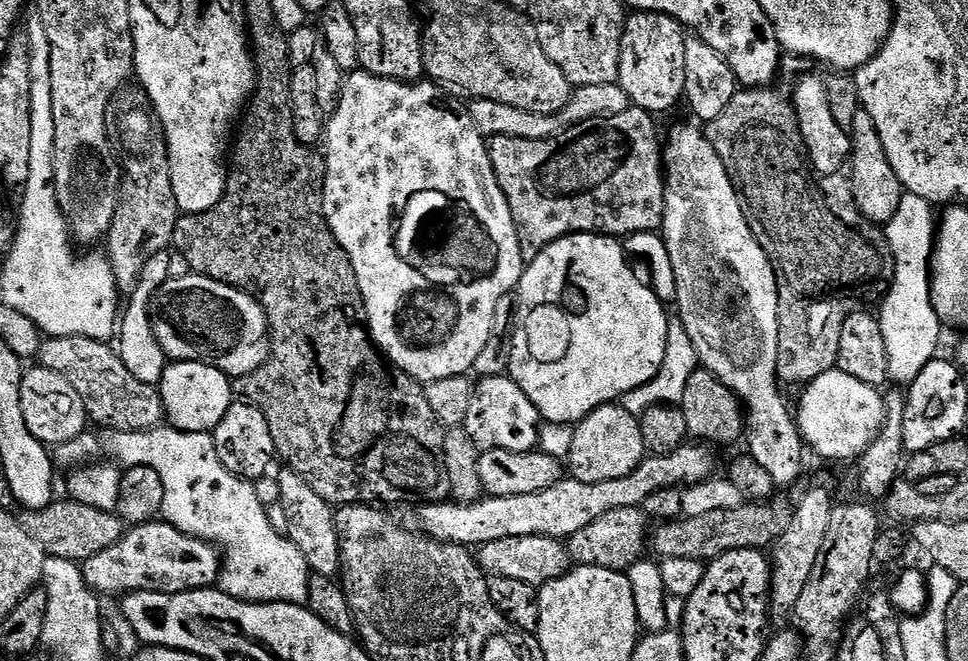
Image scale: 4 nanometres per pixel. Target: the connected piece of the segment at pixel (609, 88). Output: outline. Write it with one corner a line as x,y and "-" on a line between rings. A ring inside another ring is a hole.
619,83
595,84
594,86
579,86
573,91
572,97
558,110
549,116
523,112
514,106
506,106
489,100
471,101
470,119
472,127
487,138
489,136
509,136
510,138
526,138
527,140
545,140
565,132
570,126
581,124
587,120
598,118
614,118
614,114
622,114
630,106
628,95
621,90

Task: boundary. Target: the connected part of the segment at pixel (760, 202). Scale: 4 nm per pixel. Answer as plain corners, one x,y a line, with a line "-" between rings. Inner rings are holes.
756,90
737,91
730,106
726,106
718,118
707,121
706,144
718,154
730,180
736,180
736,188
740,188
743,197
742,214
751,221
756,235
763,241
762,250
775,270
779,298
777,379
781,383
807,384
835,369
841,328
849,314
863,309
864,304
859,300
879,301
887,293
888,264
885,259
876,264
878,256
872,256
872,252
868,252
868,248
864,248
856,236
848,236
848,232
844,232
844,228
840,228
832,216
824,216
824,212
812,204
812,196
808,196
804,180
796,176
796,159
800,156
792,156
792,152
788,152
784,136
776,136
772,128
760,128
760,116
764,116
764,112
756,112
756,104
764,104
764,96
759,96

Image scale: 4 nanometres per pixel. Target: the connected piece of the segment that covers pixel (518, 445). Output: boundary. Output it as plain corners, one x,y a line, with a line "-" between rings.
505,374
502,376
485,376
472,389
472,397
469,399
469,406
466,410
462,431
468,440
477,449
487,450
497,448
507,452
530,452
537,447
538,433
536,427
541,427
542,421
535,407
529,399
522,394
522,390
512,381
512,377

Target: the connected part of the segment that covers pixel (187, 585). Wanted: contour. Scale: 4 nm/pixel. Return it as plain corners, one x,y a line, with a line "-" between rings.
149,522
129,527
123,539
85,560
82,575
87,587
96,594
105,592
119,597
130,592
164,592
173,596
213,585
221,563
221,555
213,545
183,536
166,522

